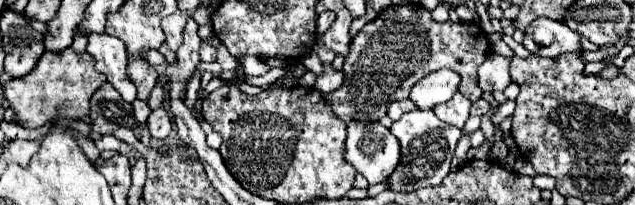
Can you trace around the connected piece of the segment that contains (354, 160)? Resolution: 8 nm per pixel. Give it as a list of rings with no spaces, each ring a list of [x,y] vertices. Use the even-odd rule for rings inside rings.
[[[351,121],[347,127],[347,139],[345,139],[345,161],[355,167],[357,173],[361,173],[369,185],[383,183],[391,171],[395,171],[397,161],[401,159],[401,149],[397,147],[397,139],[391,135],[387,127],[381,123],[369,123],[369,121]]]

